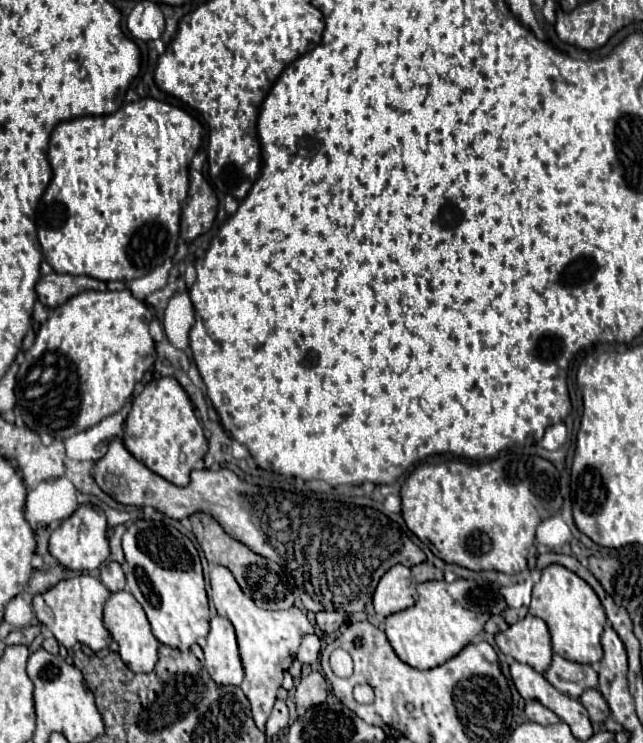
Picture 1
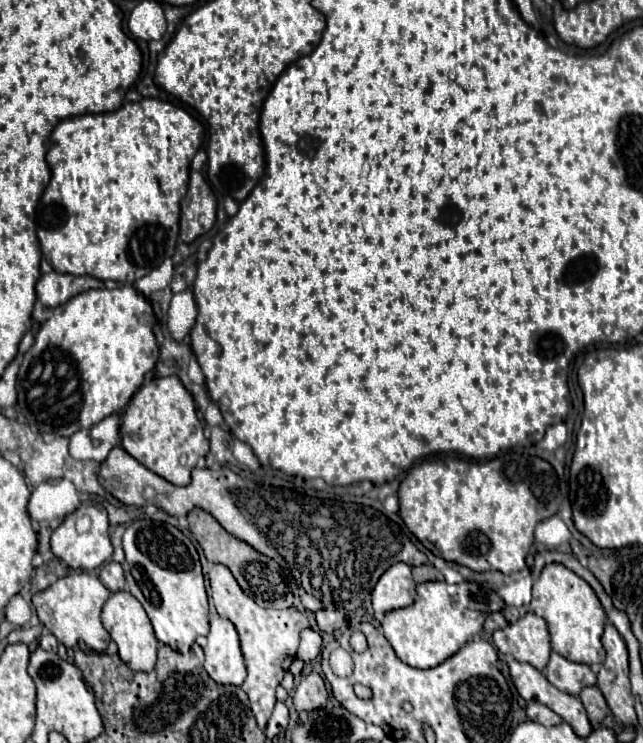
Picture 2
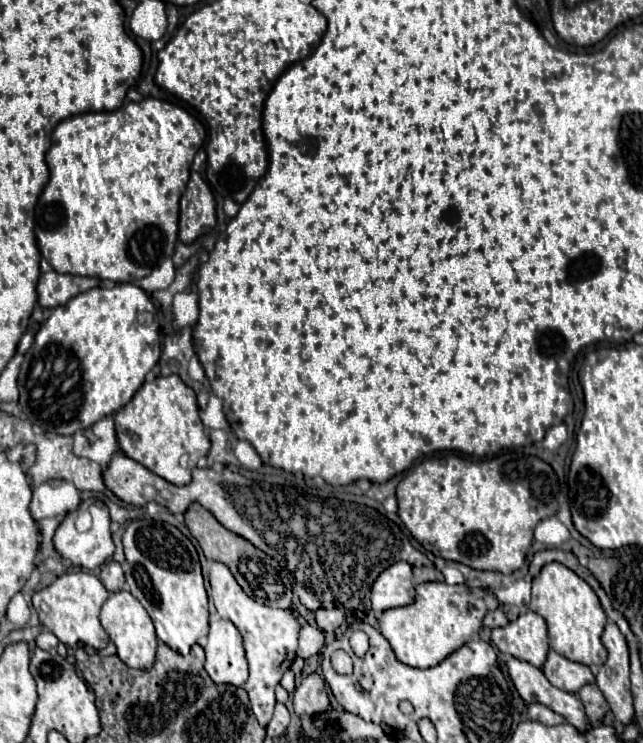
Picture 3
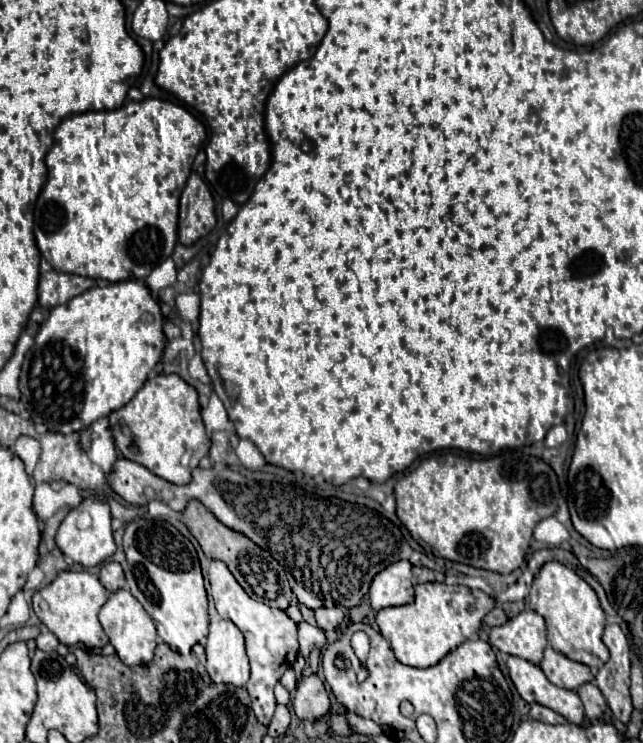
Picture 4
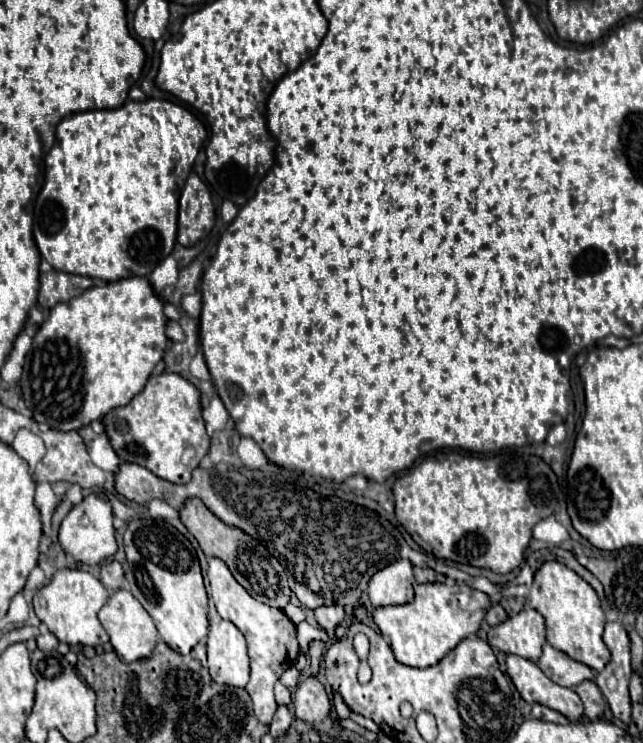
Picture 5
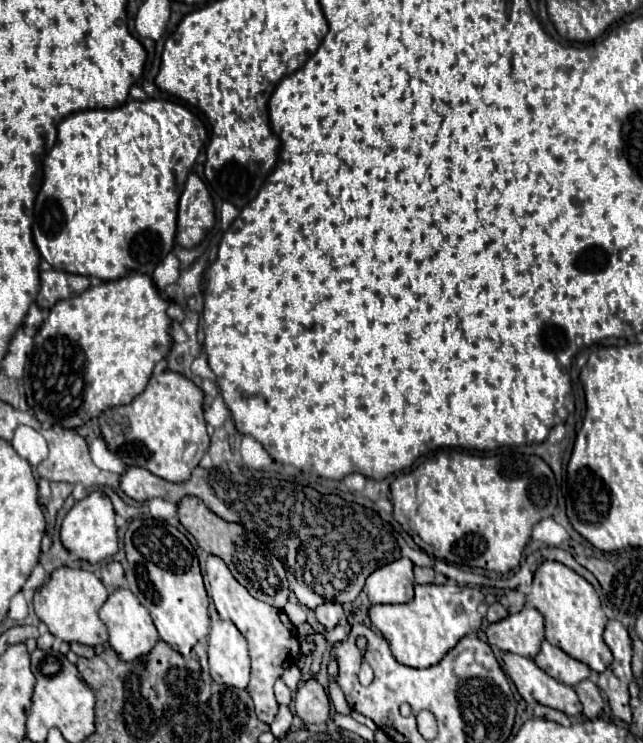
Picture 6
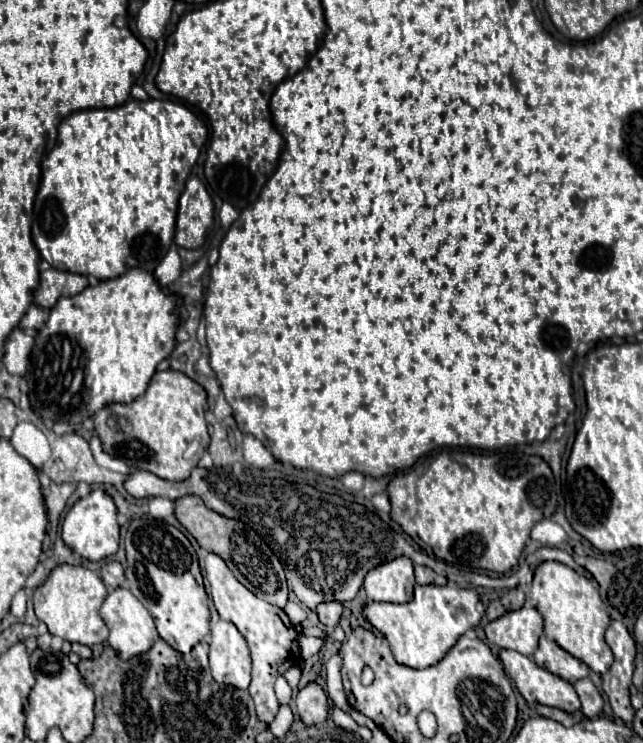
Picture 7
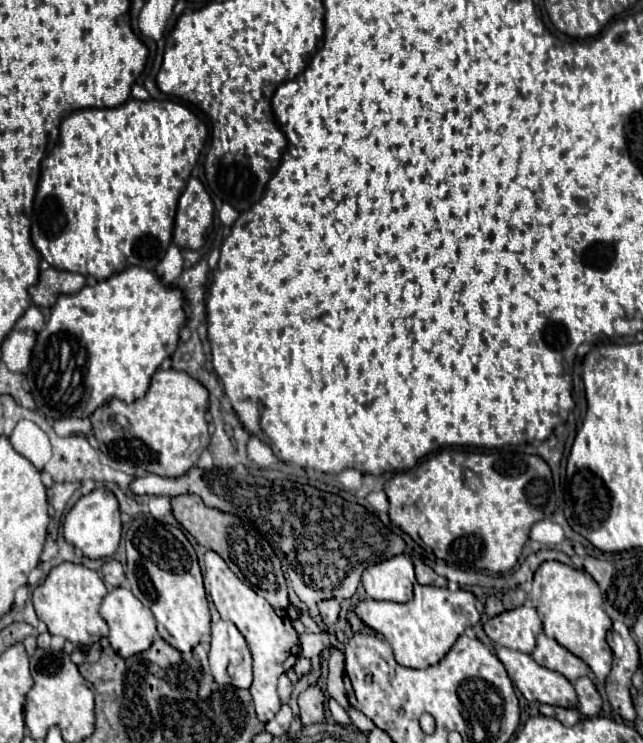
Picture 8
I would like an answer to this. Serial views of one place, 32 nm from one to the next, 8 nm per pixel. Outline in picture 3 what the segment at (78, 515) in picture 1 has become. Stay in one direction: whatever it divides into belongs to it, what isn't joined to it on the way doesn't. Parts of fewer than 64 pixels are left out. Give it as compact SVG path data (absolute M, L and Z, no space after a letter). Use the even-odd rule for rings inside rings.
M86 500L80 504L78 510L66 514L64 522L58 526L54 538L54 550L64 558L70 560L72 566L80 566L80 568L96 568L100 564L104 564L112 554L114 554L114 544L112 544L112 534L110 534L110 516L108 516L108 508L104 504L98 504L94 500ZM80 514L88 514L90 516L90 526L78 526L78 516Z

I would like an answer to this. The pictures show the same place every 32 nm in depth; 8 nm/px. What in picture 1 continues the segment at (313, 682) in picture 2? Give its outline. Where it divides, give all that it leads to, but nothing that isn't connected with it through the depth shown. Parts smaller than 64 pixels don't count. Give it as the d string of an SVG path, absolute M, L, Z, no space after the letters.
M312 670L306 678L302 678L296 688L296 704L304 708L322 704L326 696L328 696L328 684L324 674L318 670Z

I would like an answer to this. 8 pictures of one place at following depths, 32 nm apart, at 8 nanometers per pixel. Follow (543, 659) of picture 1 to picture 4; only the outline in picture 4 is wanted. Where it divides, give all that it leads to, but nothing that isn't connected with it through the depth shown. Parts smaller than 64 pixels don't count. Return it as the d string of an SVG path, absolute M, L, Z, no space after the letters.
M526 610L514 620L508 620L504 626L492 628L490 644L504 654L540 664L544 658L544 648L548 646L544 618L534 610Z

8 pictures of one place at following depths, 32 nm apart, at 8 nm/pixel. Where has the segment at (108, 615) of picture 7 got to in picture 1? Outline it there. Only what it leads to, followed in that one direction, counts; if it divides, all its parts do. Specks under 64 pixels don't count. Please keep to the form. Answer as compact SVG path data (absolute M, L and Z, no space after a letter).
M114 592L104 604L104 626L112 634L112 638L120 644L120 656L132 672L152 672L158 662L158 640L148 628L148 618L136 600L132 600L130 592Z

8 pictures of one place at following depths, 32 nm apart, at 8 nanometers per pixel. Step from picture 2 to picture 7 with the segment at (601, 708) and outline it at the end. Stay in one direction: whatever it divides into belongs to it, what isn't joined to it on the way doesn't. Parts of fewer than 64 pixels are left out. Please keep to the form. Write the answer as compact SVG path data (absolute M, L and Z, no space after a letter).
M590 678L578 680L574 684L574 688L576 688L576 694L580 696L580 702L582 702L582 714L586 718L596 718L604 706L600 690L594 686L594 682Z

